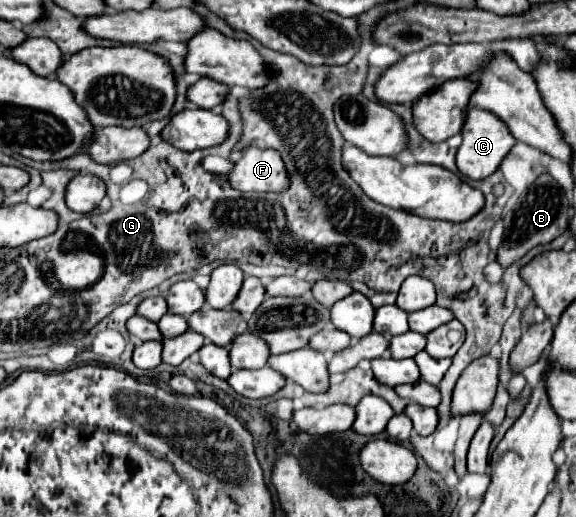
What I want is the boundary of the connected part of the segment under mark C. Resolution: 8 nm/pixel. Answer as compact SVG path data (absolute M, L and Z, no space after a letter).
M467 109L465 111L465 125L463 125L461 135L463 135L463 143L457 151L457 169L469 179L485 179L493 175L499 169L501 161L511 151L511 147L517 143L511 131L505 127L505 123L497 115L485 109Z

